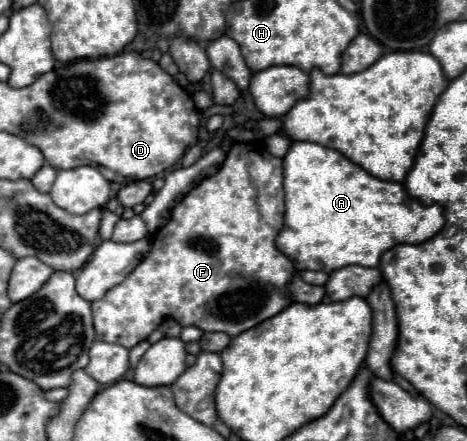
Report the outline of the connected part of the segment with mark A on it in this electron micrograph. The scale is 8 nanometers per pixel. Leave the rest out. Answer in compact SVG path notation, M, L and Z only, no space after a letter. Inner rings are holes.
M293 142L289 152L283 158L285 168L285 224L277 234L277 248L289 256L297 272L303 270L321 270L333 272L351 264L359 266L377 266L385 250L397 244L421 244L433 238L445 224L441 206L425 206L413 200L403 184L387 182L371 176L361 166L347 160L337 150L325 148L315 142Z

